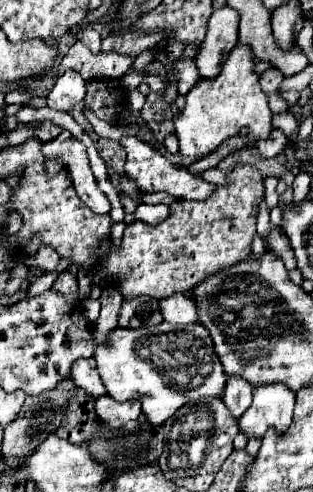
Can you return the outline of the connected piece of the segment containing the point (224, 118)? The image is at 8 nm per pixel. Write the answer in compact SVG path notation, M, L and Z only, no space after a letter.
M234 47L234 51L228 55L228 59L222 65L222 71L214 79L200 79L192 91L186 95L186 107L174 115L174 133L180 141L180 153L188 155L192 159L202 159L210 153L214 153L226 139L230 137L246 137L248 147L252 147L260 139L268 139L272 131L272 111L268 107L268 97L262 93L258 75L252 71L254 61L250 59L250 51L246 47Z

